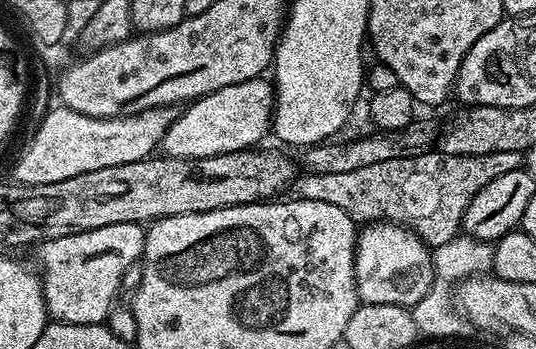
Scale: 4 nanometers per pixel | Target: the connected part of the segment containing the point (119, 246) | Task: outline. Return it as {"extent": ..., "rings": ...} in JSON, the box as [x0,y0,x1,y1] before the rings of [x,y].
{"extent":[37,224,146,324],"rings":[[[117,224],[116,226],[100,226],[96,230],[88,230],[80,234],[68,234],[64,238],[52,238],[51,240],[43,240],[37,245],[38,264],[40,269],[40,279],[42,281],[42,293],[46,299],[46,311],[57,323],[60,324],[100,324],[109,317],[111,308],[115,307],[118,291],[122,288],[122,279],[126,276],[126,271],[130,267],[137,265],[142,259],[142,247],[146,241],[146,234],[141,224]]]}

